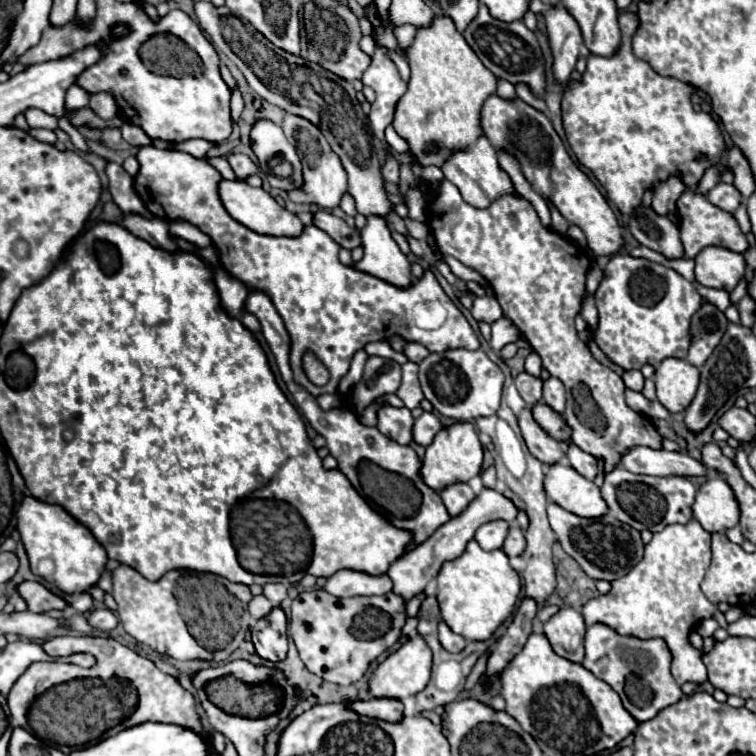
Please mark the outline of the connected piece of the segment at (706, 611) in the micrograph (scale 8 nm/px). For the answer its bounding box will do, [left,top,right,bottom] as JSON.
[582,520,716,686]

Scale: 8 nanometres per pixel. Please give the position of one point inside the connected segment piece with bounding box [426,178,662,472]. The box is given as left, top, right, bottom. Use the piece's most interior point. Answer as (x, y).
(539, 277)

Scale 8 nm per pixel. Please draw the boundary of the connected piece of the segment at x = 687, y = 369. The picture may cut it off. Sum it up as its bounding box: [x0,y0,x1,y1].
[654,358,698,412]

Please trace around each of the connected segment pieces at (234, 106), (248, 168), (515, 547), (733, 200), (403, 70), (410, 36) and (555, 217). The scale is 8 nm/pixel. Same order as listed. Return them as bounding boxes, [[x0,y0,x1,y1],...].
[[230,86,244,122],[228,154,258,180],[502,524,526,556],[706,182,740,212],[387,49,410,83],[392,24,416,52],[548,204,568,234]]

